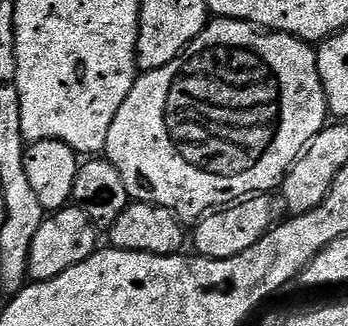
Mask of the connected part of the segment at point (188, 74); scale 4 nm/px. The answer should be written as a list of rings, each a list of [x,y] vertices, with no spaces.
[[[216,18],[209,21],[204,31],[177,58],[170,60],[170,64],[143,71],[137,77],[135,84],[130,88],[130,96],[122,100],[122,108],[118,108],[114,116],[114,124],[110,124],[103,153],[108,162],[118,168],[118,176],[122,176],[122,184],[126,184],[129,199],[161,206],[174,212],[181,223],[192,224],[217,208],[231,206],[233,202],[257,194],[275,191],[275,186],[277,189],[283,183],[285,174],[304,153],[310,140],[314,140],[314,136],[318,136],[318,132],[324,129],[329,118],[326,92],[318,76],[316,52],[309,43],[294,37],[293,34],[265,32],[253,26],[251,22],[239,22],[237,18]]]

